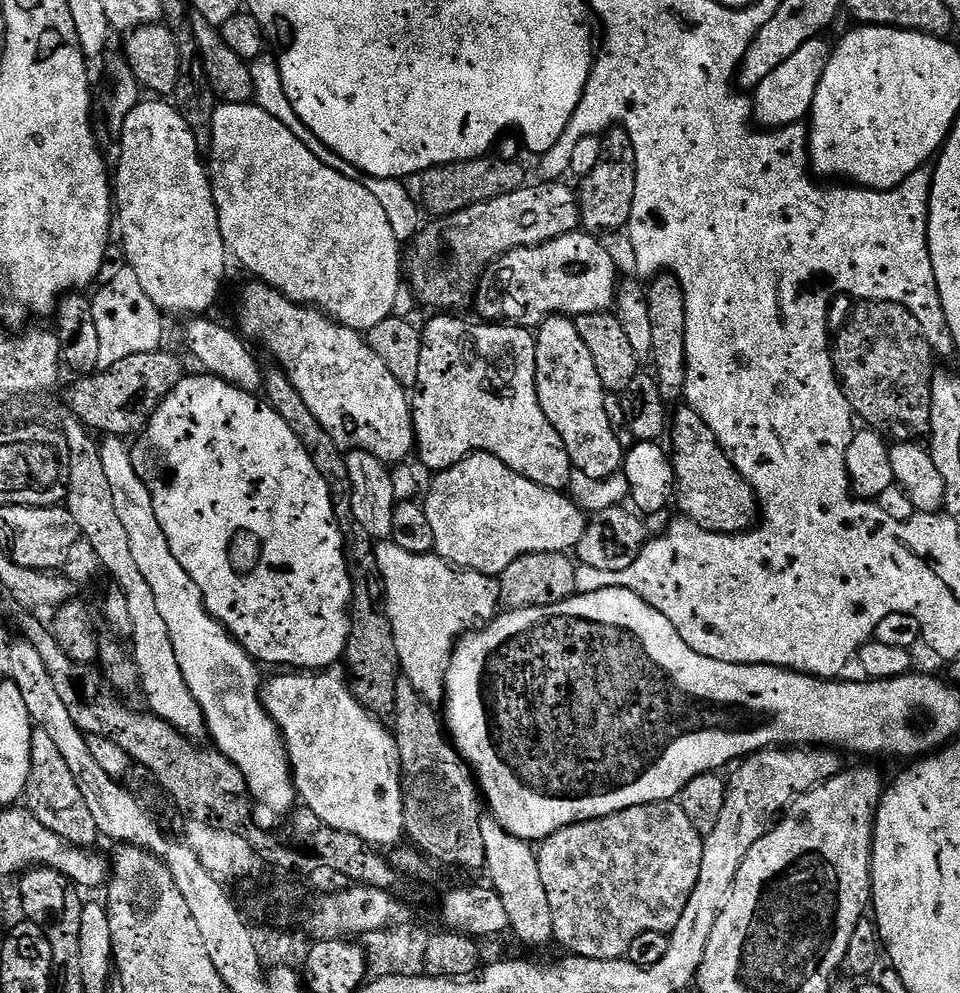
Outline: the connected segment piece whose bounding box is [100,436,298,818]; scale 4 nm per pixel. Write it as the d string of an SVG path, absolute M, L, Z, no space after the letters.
M104 436L100 453L102 467L110 481L110 494L114 494L118 519L126 529L138 570L146 578L154 599L158 601L158 611L170 630L170 642L174 642L174 654L178 657L178 666L182 666L182 676L202 706L206 732L213 740L211 743L216 751L230 758L230 762L242 770L253 801L263 811L265 808L279 818L287 817L297 803L298 793L292 782L292 765L288 763L284 737L264 709L261 669L257 661L226 631L224 625L209 614L198 586L190 574L182 570L178 558L174 558L170 542L166 542L166 534L162 534L158 514L154 514L154 498L150 498L150 490L146 490L142 478L138 478L134 470L129 445L121 437Z

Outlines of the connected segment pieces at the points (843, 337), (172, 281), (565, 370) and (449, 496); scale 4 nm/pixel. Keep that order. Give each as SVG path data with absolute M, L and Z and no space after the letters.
M864 298L857 304L860 305L849 314L848 321L840 328L840 333L838 333L837 336L835 333L834 343L830 348L832 366L836 369L836 378L840 381L840 389L846 394L846 398L850 402L853 413L855 413L859 419L861 416L861 418L868 423L865 425L871 426L876 430L883 430L885 433L893 432L893 434L896 435L896 438L927 437L932 430L932 427L930 426L930 390L932 389L932 373L934 371L934 365L932 365L934 353L932 347L928 344L927 338L924 336L924 328L918 322L916 315L914 315L905 304L890 302L883 298Z
M148 99L138 103L130 111L118 137L120 161L114 164L114 208L118 213L118 236L124 239L124 256L128 259L125 260L127 267L132 268L134 274L138 274L138 283L142 286L142 290L146 290L146 294L149 296L150 302L154 302L154 306L158 306L160 311L165 314L173 312L174 315L186 316L185 318L203 317L205 314L211 313L208 311L215 306L216 298L220 294L220 287L224 284L224 256L226 257L222 230L218 226L218 210L212 193L210 172L205 161L204 164L200 161L202 150L196 145L194 134L190 134L190 126L186 126L180 111L163 99Z
M550 316L535 329L534 335L538 402L546 418L550 418L550 426L558 430L575 471L599 480L610 478L610 474L621 471L626 450L618 442L610 418L606 418L602 378L598 378L594 358L578 334L575 319Z
M473 452L445 472L435 473L431 479L428 497L424 496L422 503L426 510L426 518L430 521L430 530L434 530L434 552L457 568L499 578L506 566L510 566L510 562L526 554L571 553L584 533L585 513L571 496L543 488L514 474L510 466L498 462L498 458L485 452Z

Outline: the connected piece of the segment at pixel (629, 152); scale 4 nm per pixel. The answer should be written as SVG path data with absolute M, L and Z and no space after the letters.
M613 126L603 137L604 153L594 166L589 176L583 177L578 184L580 197L580 222L583 231L589 234L600 232L616 232L627 225L632 217L634 206L634 186L638 178L638 162L634 142L630 142L630 134L625 128Z

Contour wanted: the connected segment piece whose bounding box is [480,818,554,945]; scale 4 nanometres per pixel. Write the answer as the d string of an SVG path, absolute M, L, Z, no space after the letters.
M484 818L480 821L482 842L484 843L484 862L491 887L502 898L506 906L508 927L511 935L516 935L524 944L552 944L552 919L550 902L546 902L546 889L542 887L542 874L538 874L538 862L533 845L519 840L504 831L495 820Z

